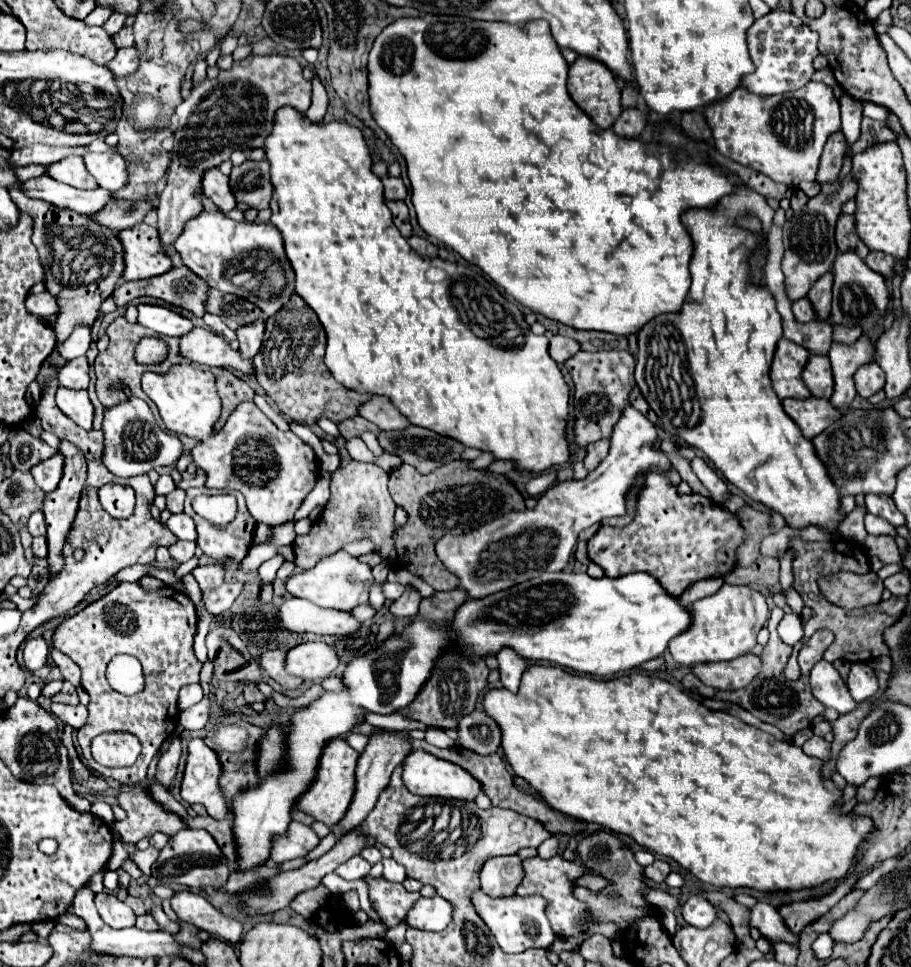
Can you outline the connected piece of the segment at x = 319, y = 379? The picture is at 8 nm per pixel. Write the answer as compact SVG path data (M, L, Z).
M296 292L292 294L292 300L266 322L264 342L254 358L256 378L278 410L292 422L310 426L316 424L318 416L326 416L338 424L356 416L356 408L370 398L370 394L358 394L340 386L330 376L324 366L324 348L326 332L314 310Z

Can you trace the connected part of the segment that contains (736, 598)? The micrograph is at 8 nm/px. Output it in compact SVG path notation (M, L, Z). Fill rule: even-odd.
M722 584L722 588L716 594L696 600L690 606L690 612L692 628L688 628L684 636L676 636L676 640L668 644L672 658L682 668L690 668L696 662L720 662L742 656L756 644L756 634L770 616L766 598L758 590L754 590L752 586L730 584Z

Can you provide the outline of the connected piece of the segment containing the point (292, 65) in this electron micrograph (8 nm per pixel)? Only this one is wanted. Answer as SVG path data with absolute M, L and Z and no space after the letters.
M248 56L232 64L230 70L210 80L192 86L190 96L174 110L174 150L166 176L166 188L158 196L158 234L164 250L170 254L176 268L182 266L180 256L172 250L176 236L180 236L184 224L202 212L202 188L200 180L208 168L218 168L230 158L234 150L262 148L264 140L272 132L276 110L292 106L302 116L310 108L312 82L304 80L302 68L296 58L290 56Z

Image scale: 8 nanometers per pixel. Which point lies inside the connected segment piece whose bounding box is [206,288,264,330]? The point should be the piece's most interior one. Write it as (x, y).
(235, 311)

